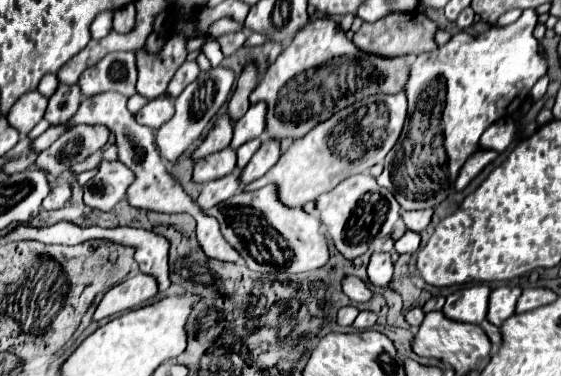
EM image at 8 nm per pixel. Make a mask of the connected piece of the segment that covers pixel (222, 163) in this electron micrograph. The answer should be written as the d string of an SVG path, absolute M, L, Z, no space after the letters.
M226 148L222 152L214 152L202 160L196 162L192 182L206 184L212 180L218 180L220 176L232 174L236 170L236 152L232 148Z

